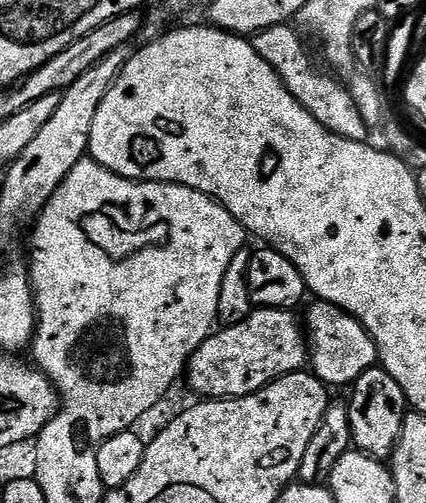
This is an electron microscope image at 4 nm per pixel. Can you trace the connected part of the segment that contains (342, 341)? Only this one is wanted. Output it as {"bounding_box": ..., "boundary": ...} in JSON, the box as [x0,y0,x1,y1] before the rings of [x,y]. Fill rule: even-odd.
{"bounding_box":[304,300,378,388],"boundary":[[[321,300],[311,301],[305,310],[304,333],[308,343],[308,362],[311,367],[314,365],[312,373],[315,378],[325,382],[330,388],[349,387],[365,370],[375,369],[378,362],[376,344],[351,314],[344,312],[336,304]]]}

